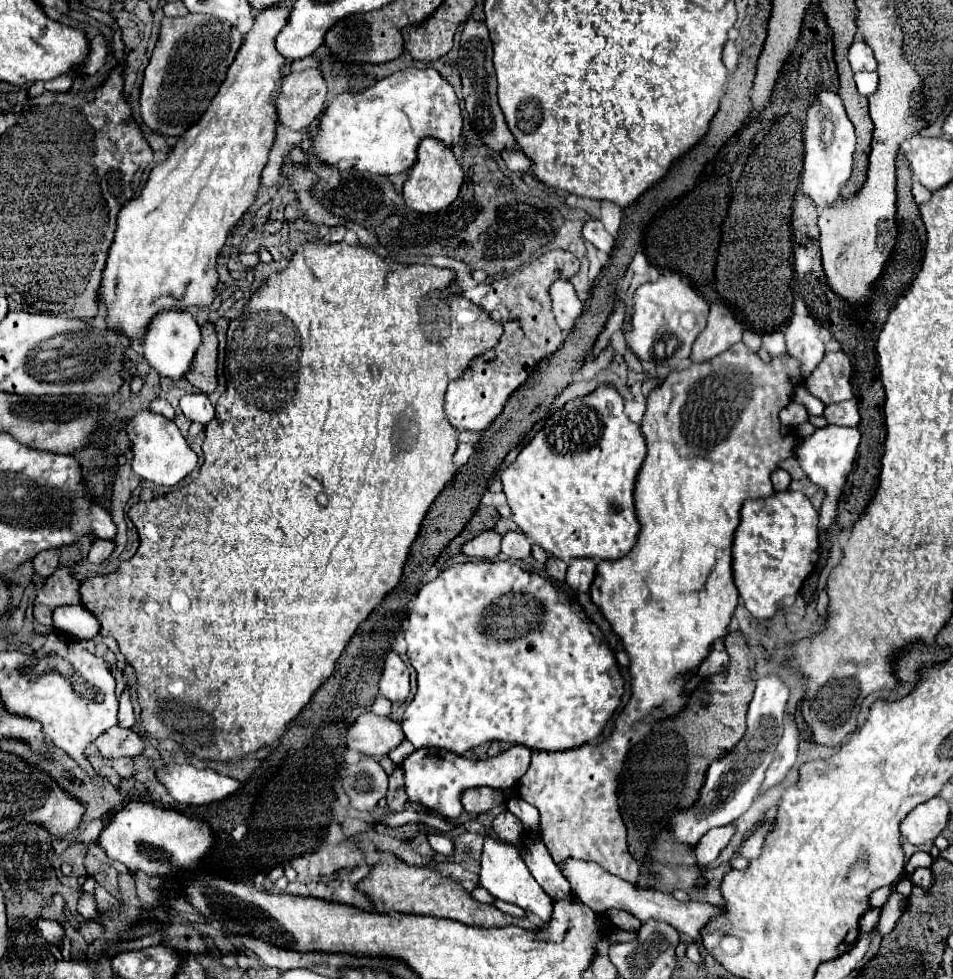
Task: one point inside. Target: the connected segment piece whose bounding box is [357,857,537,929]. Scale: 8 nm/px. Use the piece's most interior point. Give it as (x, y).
(392, 884)

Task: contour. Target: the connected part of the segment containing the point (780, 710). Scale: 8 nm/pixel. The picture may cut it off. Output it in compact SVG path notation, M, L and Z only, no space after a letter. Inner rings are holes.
M771 673L757 679L755 695L749 703L749 713L747 713L747 733L725 757L715 759L709 765L697 801L691 807L677 811L669 817L671 837L677 845L695 847L709 829L729 825L751 807L751 803L757 797L757 789L761 787L761 781L765 777L765 771L773 761L777 741L781 739L787 699L789 699L789 689L777 675Z

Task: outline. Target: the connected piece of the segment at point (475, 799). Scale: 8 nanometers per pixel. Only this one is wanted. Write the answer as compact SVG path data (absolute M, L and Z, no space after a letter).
M489 787L465 789L463 797L461 797L463 809L467 813L473 813L473 815L479 815L479 813L485 813L485 811L493 809L495 801L497 801L497 805L503 803L503 791L495 791L495 789L489 789Z

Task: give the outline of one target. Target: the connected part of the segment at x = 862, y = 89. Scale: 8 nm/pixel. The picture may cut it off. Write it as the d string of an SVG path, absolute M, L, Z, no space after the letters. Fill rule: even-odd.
M859 71L855 73L855 83L857 83L857 89L861 95L869 97L875 89L877 89L877 73L875 71Z

